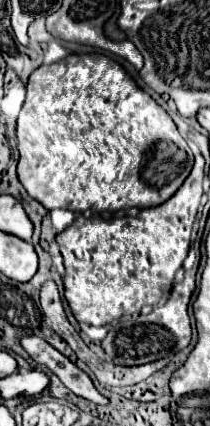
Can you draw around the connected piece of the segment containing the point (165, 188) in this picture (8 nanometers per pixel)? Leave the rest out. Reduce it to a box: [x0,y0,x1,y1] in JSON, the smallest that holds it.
[17,53,193,213]

